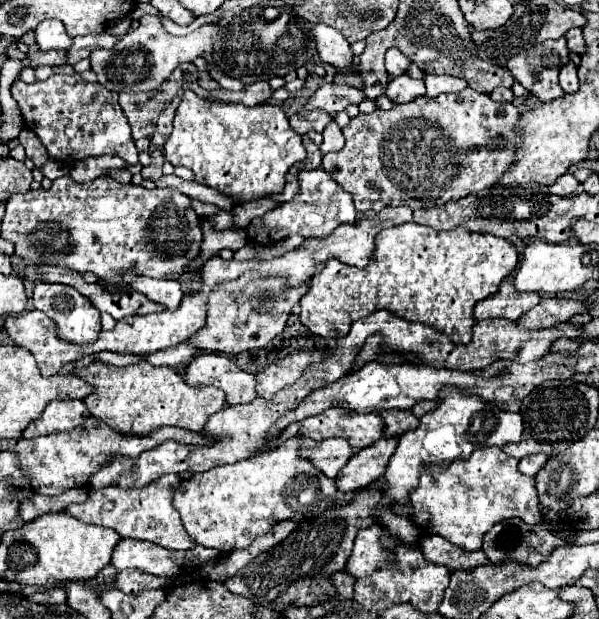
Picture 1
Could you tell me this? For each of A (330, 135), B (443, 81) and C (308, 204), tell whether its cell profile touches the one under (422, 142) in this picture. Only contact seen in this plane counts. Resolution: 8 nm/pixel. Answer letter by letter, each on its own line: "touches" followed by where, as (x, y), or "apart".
A: touches (342, 147)
B: touches (446, 93)
C: touches (341, 186)

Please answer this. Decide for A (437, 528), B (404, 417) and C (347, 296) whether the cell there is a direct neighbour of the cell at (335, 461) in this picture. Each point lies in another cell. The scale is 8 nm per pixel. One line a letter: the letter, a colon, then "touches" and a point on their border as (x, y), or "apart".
A: apart
B: apart
C: apart

